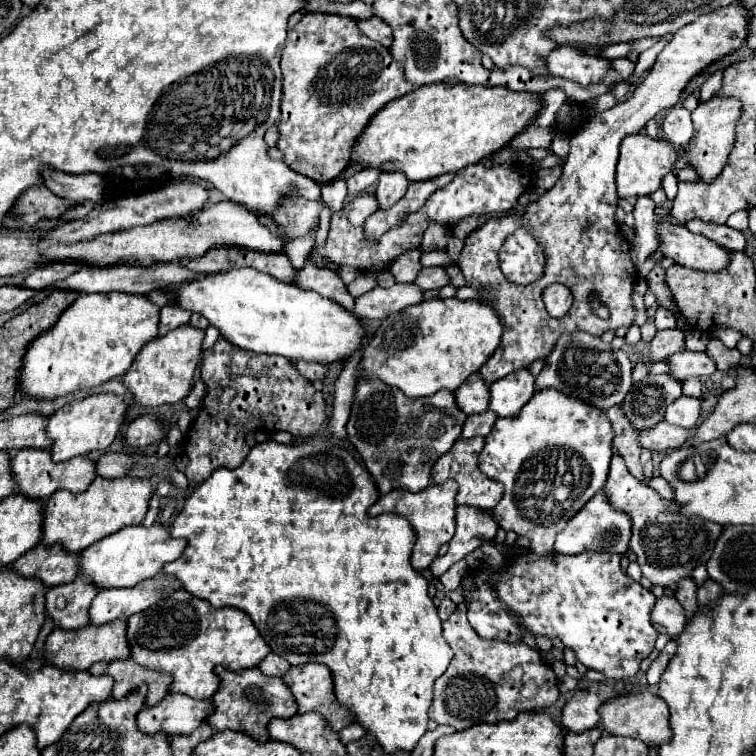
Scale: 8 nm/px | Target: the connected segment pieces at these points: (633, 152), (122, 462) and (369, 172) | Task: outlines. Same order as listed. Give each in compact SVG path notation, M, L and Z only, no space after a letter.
M644 132L624 138L620 144L620 160L616 170L618 196L630 198L630 196L646 196L656 192L662 184L662 178L676 168L676 162L678 162L678 152L664 138L650 138Z
M106 452L96 462L98 462L98 474L102 478L126 476L134 468L134 460L122 452Z
M374 166L362 168L360 172L356 172L354 176L350 176L350 178L346 180L346 182L348 182L348 192L350 192L352 196L362 194L368 186L372 186L372 184L378 180L380 172L382 172L382 170L378 170L378 168L374 168Z

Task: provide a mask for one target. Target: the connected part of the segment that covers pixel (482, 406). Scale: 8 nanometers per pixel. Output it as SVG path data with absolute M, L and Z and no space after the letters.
M476 372L472 374L458 390L456 390L456 402L458 408L464 414L478 414L488 410L488 400L490 400L490 386L482 380L482 376Z

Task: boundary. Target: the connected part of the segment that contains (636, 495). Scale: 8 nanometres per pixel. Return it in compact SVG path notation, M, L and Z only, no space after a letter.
M618 454L612 456L604 490L612 506L624 510L632 518L630 548L636 552L640 562L648 560L646 570L652 584L660 584L666 588L666 584L676 584L678 580L688 576L698 564L708 562L724 526L718 526L716 522L706 522L704 518L686 518L684 514L678 514L678 504L662 500L656 490L636 480Z

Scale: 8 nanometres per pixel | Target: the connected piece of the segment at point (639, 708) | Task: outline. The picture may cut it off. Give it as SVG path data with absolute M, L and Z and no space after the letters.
M638 692L638 694L626 694L612 698L600 708L602 724L610 734L616 736L630 736L636 740L642 740L646 746L660 746L672 738L672 728L670 728L670 716L668 716L668 706L666 702L652 694L652 692Z

